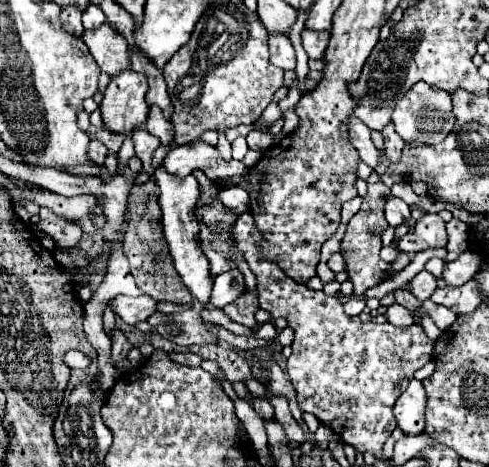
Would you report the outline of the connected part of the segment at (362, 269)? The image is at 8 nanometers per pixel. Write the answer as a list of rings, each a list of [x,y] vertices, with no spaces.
[[[372,173],[368,177],[368,193],[366,193],[366,197],[362,201],[362,207],[348,221],[344,239],[340,243],[340,255],[346,261],[346,273],[348,273],[348,279],[354,283],[354,293],[358,297],[362,297],[366,289],[378,285],[386,277],[386,271],[390,267],[390,263],[382,261],[380,255],[378,255],[380,249],[382,249],[380,235],[388,227],[388,223],[384,219],[384,203],[388,201],[388,197],[390,197],[390,189],[384,183],[380,183],[380,177],[376,173]]]

